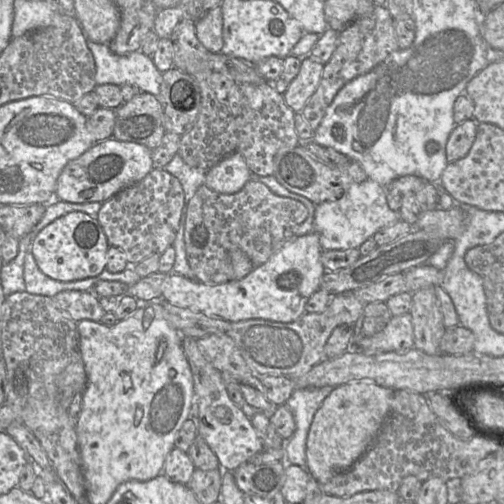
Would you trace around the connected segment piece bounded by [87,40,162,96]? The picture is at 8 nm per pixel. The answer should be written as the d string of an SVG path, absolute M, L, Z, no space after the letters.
M90 40L87 41L87 46L94 57L97 85L131 84L137 86L141 92L154 96L160 93L162 73L155 67L151 57L139 50L117 55L108 44L97 44Z

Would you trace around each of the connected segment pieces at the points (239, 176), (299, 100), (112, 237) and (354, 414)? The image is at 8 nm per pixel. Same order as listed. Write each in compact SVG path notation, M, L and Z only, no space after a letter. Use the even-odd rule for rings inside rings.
M235 151L206 170L204 185L222 194L234 194L250 180L251 172L243 156Z
M310 57L302 60L299 73L283 93L285 103L295 113L299 113L303 109L309 98L316 91L323 68L323 64Z
M152 169L143 179L104 201L97 220L110 246L120 248L129 265L148 256L162 254L176 238L182 210L184 191L180 181L164 169Z
M351 381L333 388L316 411L306 440L306 469L320 484L349 469L371 446L389 410L393 389L371 381Z

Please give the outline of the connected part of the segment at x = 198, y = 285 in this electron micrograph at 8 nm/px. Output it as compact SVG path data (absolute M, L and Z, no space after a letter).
M312 231L306 235L294 237L265 263L256 266L240 280L232 279L221 284L208 285L170 272L162 284L161 297L176 307L191 309L208 317L230 322L248 319L264 319L283 323L293 322L305 313L307 300L320 289L321 279L326 272L321 262L322 251L319 235Z

